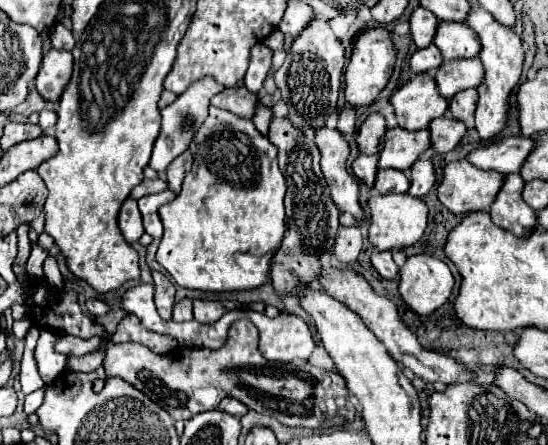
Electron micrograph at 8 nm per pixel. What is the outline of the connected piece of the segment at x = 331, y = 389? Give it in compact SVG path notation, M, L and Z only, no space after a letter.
M237 320L237 322L233 322L233 326L229 330L229 338L227 338L225 346L219 350L179 348L169 354L153 354L143 344L113 344L111 340L99 338L99 336L81 340L81 338L69 336L69 334L65 334L57 340L55 350L65 356L85 356L85 354L105 348L105 360L103 360L105 374L117 376L117 378L129 382L131 386L135 386L137 390L141 390L145 396L149 396L153 402L157 402L165 412L169 412L169 416L173 420L191 420L199 412L215 410L219 406L219 402L227 396L237 398L239 402L243 402L247 408L251 408L255 412L271 412L271 416L285 426L323 428L327 418L335 418L335 426L343 426L345 422L349 422L357 416L355 402L345 388L345 380L339 374L335 374L331 370L323 370L323 368L315 370L309 364L301 368L293 362L283 364L283 362L265 360L257 350L257 338L259 338L259 332L249 320Z

